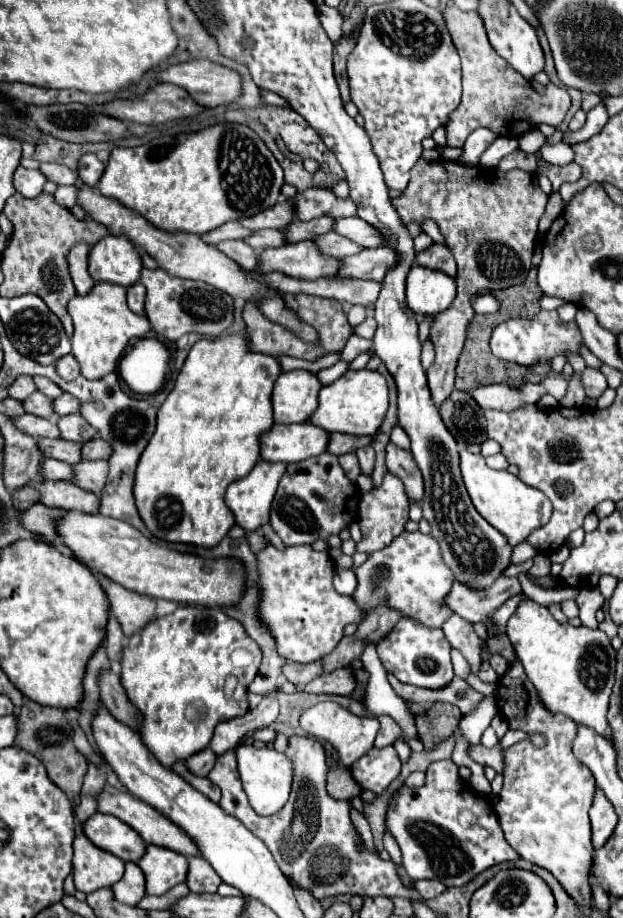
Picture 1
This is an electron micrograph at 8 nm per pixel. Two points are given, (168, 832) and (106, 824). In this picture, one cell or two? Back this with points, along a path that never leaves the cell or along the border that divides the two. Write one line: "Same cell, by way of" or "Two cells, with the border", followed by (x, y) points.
Two cells, with the border (98, 810), (101, 813), (114, 815), (127, 825), (130, 825), (141, 835), (143, 841), (148, 846)

